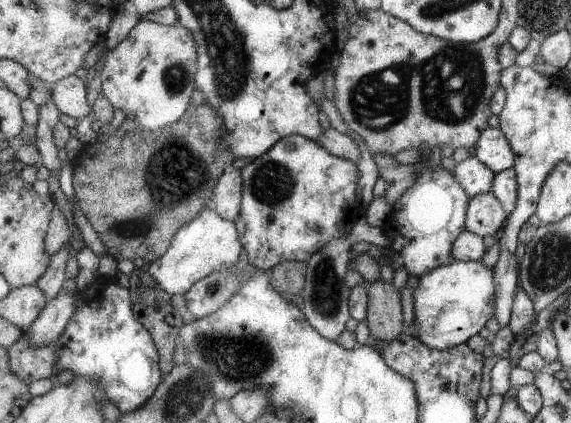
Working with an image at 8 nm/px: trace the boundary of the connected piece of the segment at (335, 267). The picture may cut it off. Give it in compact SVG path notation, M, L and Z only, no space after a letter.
M359 217L359 221L352 225L346 236L328 241L305 262L307 273L304 287L301 288L299 293L302 299L302 304L299 308L303 311L304 316L308 318L313 329L316 329L317 333L320 333L323 337L329 338L329 341L336 341L342 331L345 330L347 319L350 318L347 297L341 297L343 293L337 293L337 291L346 286L343 284L343 277L348 269L348 252L356 241L367 241L379 248L381 252L387 251L387 254L389 253L390 243L384 236L382 228L371 227L364 217Z

